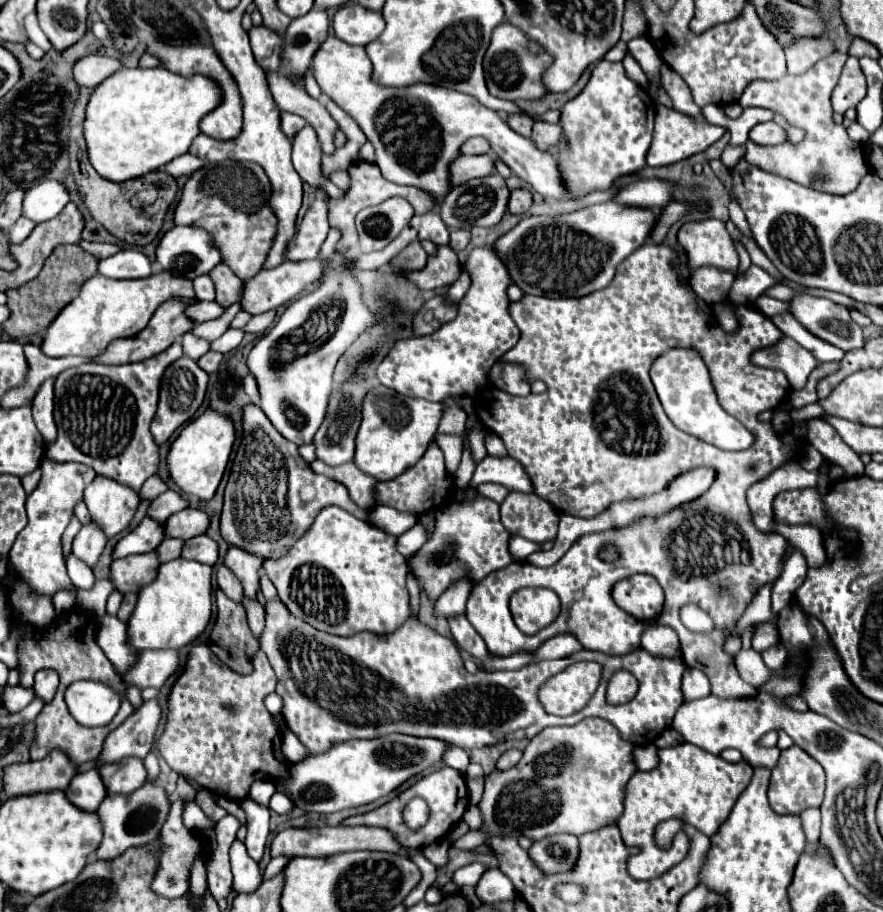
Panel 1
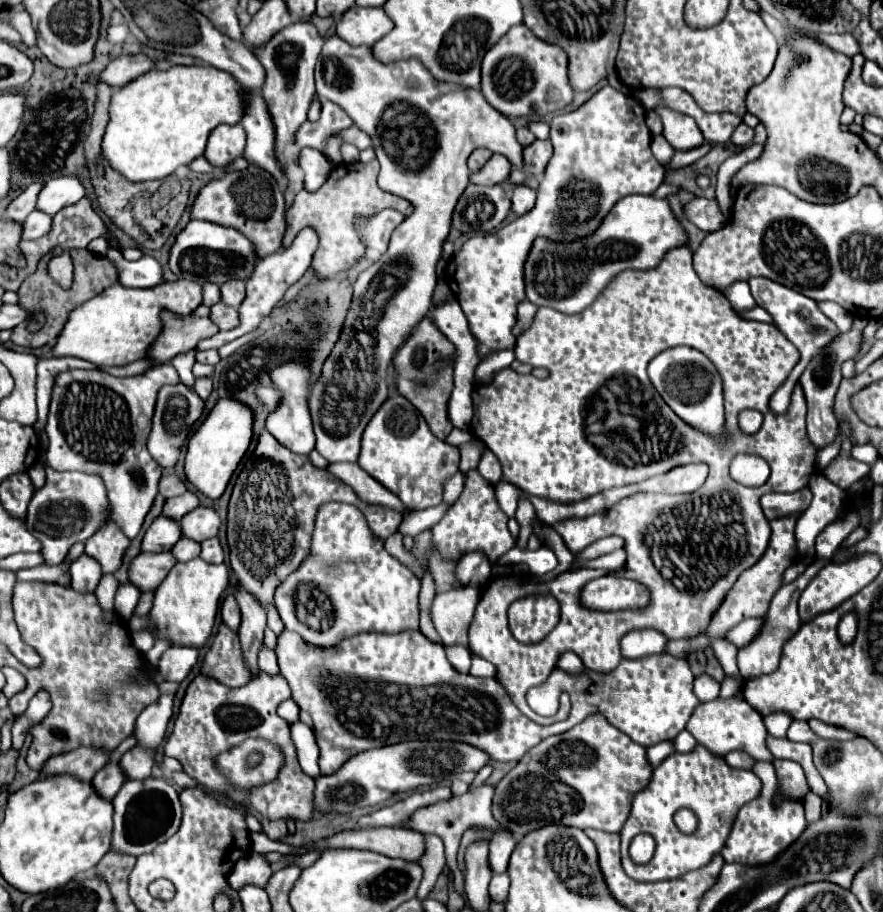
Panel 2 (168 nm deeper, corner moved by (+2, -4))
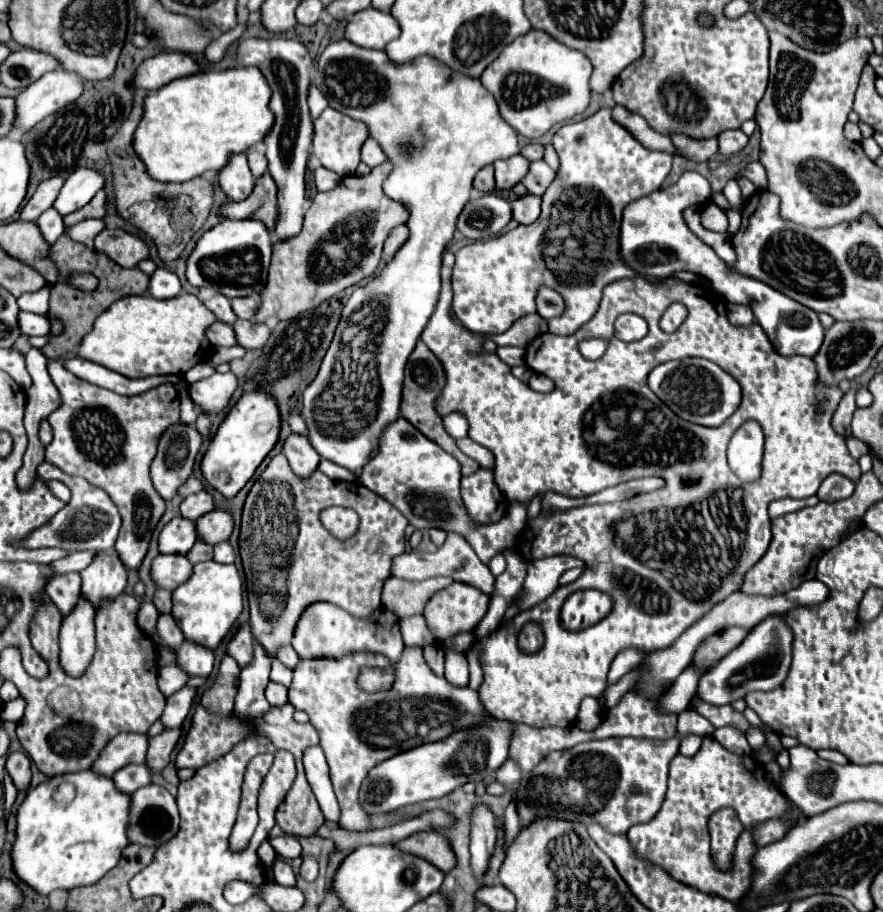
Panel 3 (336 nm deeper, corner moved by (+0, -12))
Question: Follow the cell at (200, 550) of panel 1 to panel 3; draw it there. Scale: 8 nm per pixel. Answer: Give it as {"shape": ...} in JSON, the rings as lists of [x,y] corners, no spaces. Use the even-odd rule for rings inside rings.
{"shape":[[[229,541],[215,545],[215,561],[217,563],[233,563],[235,561],[235,551]]]}

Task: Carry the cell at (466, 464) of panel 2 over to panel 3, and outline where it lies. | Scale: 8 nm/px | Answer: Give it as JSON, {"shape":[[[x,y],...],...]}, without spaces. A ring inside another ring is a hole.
{"shape":[[[423,341],[417,343],[417,347],[413,349],[407,367],[405,367],[405,383],[403,383],[403,401],[401,401],[401,415],[415,427],[419,429],[427,439],[435,441],[439,447],[443,447],[447,453],[451,453],[459,463],[461,463],[461,471],[463,476],[471,475],[479,469],[479,463],[473,459],[469,459],[463,451],[459,451],[459,447],[455,445],[455,439],[451,435],[447,435],[447,431],[443,429],[443,421],[435,411],[435,399],[439,397],[441,389],[445,387],[445,371],[439,363],[439,359],[425,347]]]}

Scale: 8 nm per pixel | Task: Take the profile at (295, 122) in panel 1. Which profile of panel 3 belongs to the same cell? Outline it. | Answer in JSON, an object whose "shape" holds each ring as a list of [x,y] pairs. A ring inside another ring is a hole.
{"shape":[[[327,107],[317,119],[315,119],[315,137],[313,137],[313,153],[321,161],[323,167],[329,171],[335,171],[337,175],[353,175],[357,165],[361,163],[361,147],[365,139],[369,137],[367,125],[361,121],[355,121],[331,107]]]}

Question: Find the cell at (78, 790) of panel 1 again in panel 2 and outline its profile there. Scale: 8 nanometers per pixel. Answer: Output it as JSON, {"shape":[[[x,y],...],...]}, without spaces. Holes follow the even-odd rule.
{"shape":[[[107,765],[101,771],[97,771],[97,775],[93,777],[91,783],[93,783],[93,789],[97,791],[97,795],[101,795],[103,799],[111,801],[113,795],[125,783],[125,775],[123,775],[119,765]]]}

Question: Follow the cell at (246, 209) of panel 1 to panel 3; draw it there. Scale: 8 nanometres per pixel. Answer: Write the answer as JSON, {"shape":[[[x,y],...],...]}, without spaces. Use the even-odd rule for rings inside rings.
{"shape":[[[261,175],[255,181],[253,193],[245,201],[227,203],[221,207],[221,213],[227,219],[259,219],[269,227],[269,231],[273,231],[277,217],[277,185],[271,175]]]}

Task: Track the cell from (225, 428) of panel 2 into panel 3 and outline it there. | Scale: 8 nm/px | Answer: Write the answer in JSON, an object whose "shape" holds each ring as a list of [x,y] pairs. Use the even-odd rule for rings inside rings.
{"shape":[[[257,391],[245,393],[221,423],[217,435],[213,437],[201,461],[205,479],[227,499],[233,499],[253,477],[255,469],[269,455],[269,451],[275,447],[275,443],[279,441],[279,431],[281,431],[281,415],[279,415],[277,399],[271,399],[269,395]]]}

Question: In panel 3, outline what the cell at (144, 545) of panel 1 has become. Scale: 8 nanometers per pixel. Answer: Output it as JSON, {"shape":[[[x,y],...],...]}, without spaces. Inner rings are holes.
{"shape":[[[175,517],[171,519],[159,535],[159,551],[161,553],[181,553],[185,555],[197,541],[195,521]]]}

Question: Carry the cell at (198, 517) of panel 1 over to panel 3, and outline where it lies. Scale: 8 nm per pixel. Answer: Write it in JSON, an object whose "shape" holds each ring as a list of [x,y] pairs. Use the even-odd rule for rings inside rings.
{"shape":[[[215,509],[197,519],[197,533],[199,533],[201,541],[215,545],[215,543],[229,539],[229,535],[233,533],[233,525],[235,523],[233,523],[233,517],[229,511]]]}

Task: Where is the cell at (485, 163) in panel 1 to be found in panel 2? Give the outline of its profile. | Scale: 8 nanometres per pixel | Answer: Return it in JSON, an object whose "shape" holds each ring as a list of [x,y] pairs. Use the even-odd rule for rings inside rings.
{"shape":[[[493,155],[487,163],[485,163],[485,167],[481,169],[481,171],[475,171],[475,173],[471,173],[471,183],[475,183],[475,185],[499,185],[499,183],[503,183],[505,179],[507,179],[507,175],[509,175],[509,171],[511,171],[511,163],[503,157],[503,155]]]}

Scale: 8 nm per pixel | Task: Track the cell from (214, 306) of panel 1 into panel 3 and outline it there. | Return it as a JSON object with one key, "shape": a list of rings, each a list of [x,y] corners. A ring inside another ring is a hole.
{"shape":[[[237,319],[233,329],[237,335],[237,343],[245,349],[261,349],[271,337],[271,329],[265,323],[251,323],[251,321]]]}

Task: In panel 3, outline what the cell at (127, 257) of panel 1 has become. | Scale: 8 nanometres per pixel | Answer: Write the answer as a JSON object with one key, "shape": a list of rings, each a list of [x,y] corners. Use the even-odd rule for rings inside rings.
{"shape":[[[159,267],[151,275],[149,293],[155,299],[171,299],[171,297],[175,297],[175,295],[181,293],[181,281],[179,281],[179,277],[173,271],[169,271],[165,267]]]}

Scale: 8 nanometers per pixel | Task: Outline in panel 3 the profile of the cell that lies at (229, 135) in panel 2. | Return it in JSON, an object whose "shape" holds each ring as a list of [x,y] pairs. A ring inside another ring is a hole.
{"shape":[[[233,155],[227,167],[219,171],[219,185],[229,201],[243,201],[251,195],[255,177],[249,171],[245,155]]]}

